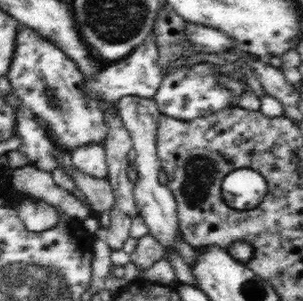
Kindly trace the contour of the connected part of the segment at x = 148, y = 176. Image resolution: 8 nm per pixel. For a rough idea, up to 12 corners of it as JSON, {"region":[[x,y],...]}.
{"region":[[150,98],[116,104],[129,132],[138,178],[133,195],[148,233],[176,252],[177,202],[158,180],[156,131]]}

